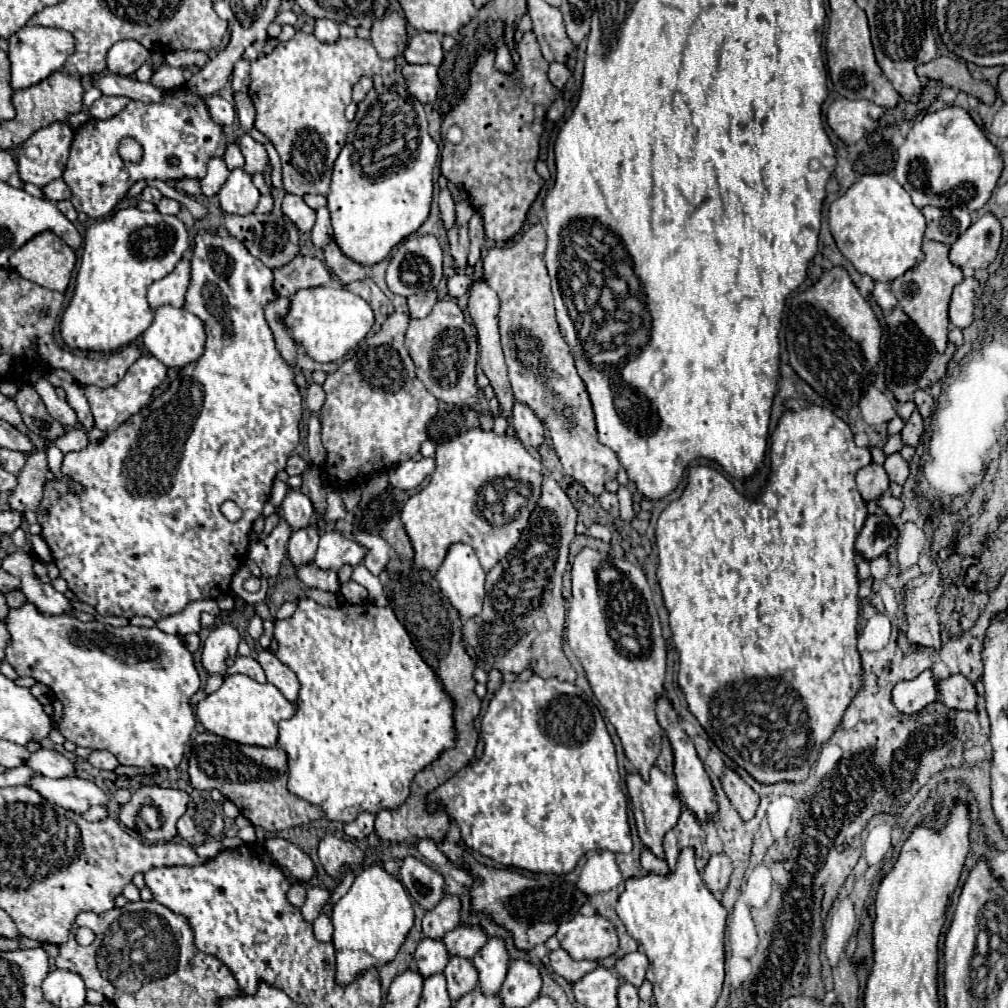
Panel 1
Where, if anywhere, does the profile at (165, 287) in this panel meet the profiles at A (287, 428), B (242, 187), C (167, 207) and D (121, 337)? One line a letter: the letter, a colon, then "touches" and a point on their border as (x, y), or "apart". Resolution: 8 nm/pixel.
A: touches (190, 278)
B: apart
C: apart
D: touches (160, 279)

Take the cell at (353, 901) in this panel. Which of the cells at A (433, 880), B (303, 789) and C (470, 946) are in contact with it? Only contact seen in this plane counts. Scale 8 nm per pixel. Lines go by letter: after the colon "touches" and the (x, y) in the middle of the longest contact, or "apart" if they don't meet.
A: touches (406, 890)
B: apart
C: apart

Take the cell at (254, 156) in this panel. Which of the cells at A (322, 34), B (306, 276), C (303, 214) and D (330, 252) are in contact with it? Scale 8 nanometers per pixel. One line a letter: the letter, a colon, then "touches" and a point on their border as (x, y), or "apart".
A: apart
B: apart
C: apart
D: apart

